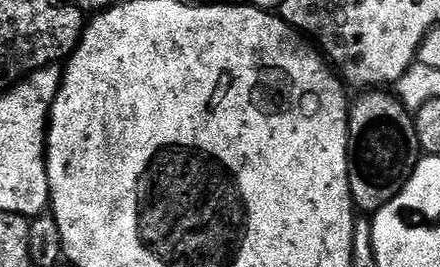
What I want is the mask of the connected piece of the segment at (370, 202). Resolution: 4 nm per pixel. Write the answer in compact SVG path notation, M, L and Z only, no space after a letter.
M415 117L404 126L400 126L400 118L372 118L360 134L348 134L348 187L353 203L365 215L375 215L400 194L421 157Z

